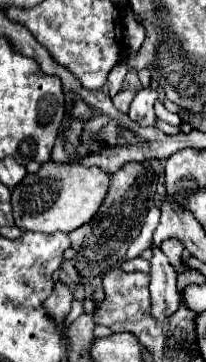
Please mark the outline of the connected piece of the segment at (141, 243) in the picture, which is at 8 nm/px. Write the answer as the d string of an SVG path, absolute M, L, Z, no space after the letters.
M153 207L153 209L149 211L149 217L147 217L143 229L141 229L141 235L131 243L131 247L129 247L129 251L127 251L127 259L135 259L135 257L141 255L141 251L149 249L149 245L151 245L151 235L153 235L157 223L159 223L159 209Z

